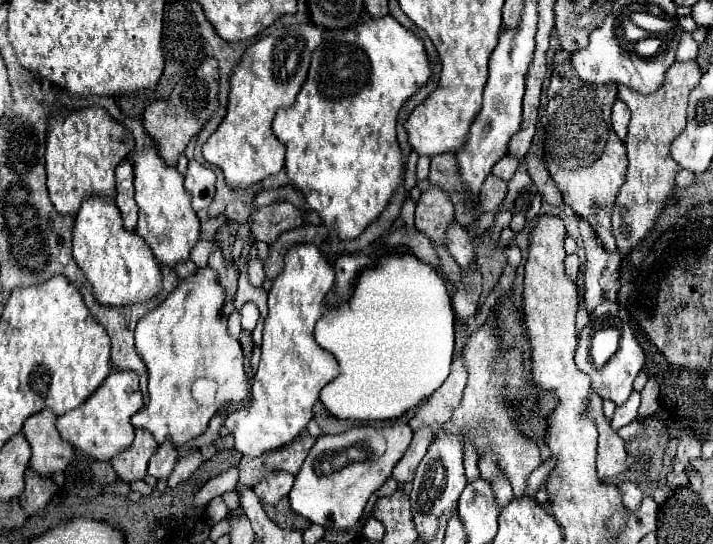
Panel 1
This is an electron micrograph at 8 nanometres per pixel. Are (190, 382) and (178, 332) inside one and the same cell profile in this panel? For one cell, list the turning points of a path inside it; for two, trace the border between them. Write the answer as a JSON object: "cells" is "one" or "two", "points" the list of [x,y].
{"cells":"one","points":[[189,357]]}

